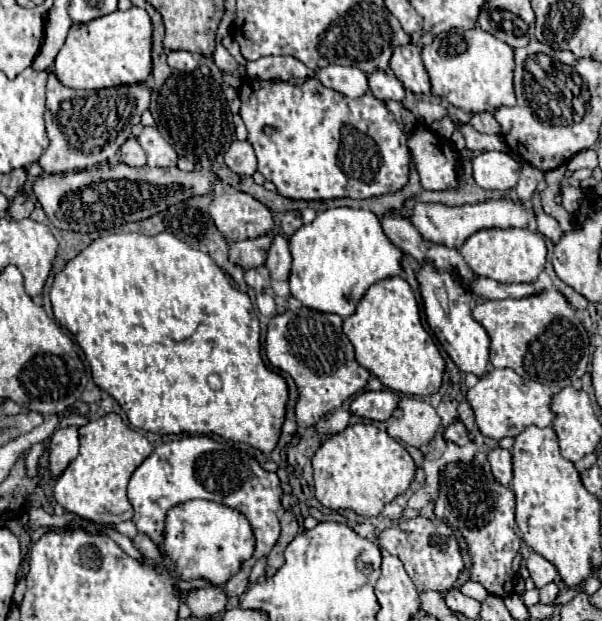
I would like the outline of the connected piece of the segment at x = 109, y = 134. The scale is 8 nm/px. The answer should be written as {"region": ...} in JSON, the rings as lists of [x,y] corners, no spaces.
{"region":[[[50,74],[46,92],[46,114],[44,114],[50,146],[40,156],[38,164],[46,174],[84,170],[100,164],[102,160],[110,158],[116,152],[118,134],[122,132],[124,142],[130,136],[130,128],[140,122],[140,114],[148,106],[150,106],[150,92],[146,84],[118,86],[104,90],[74,90],[62,86],[60,80],[54,74]]]}

